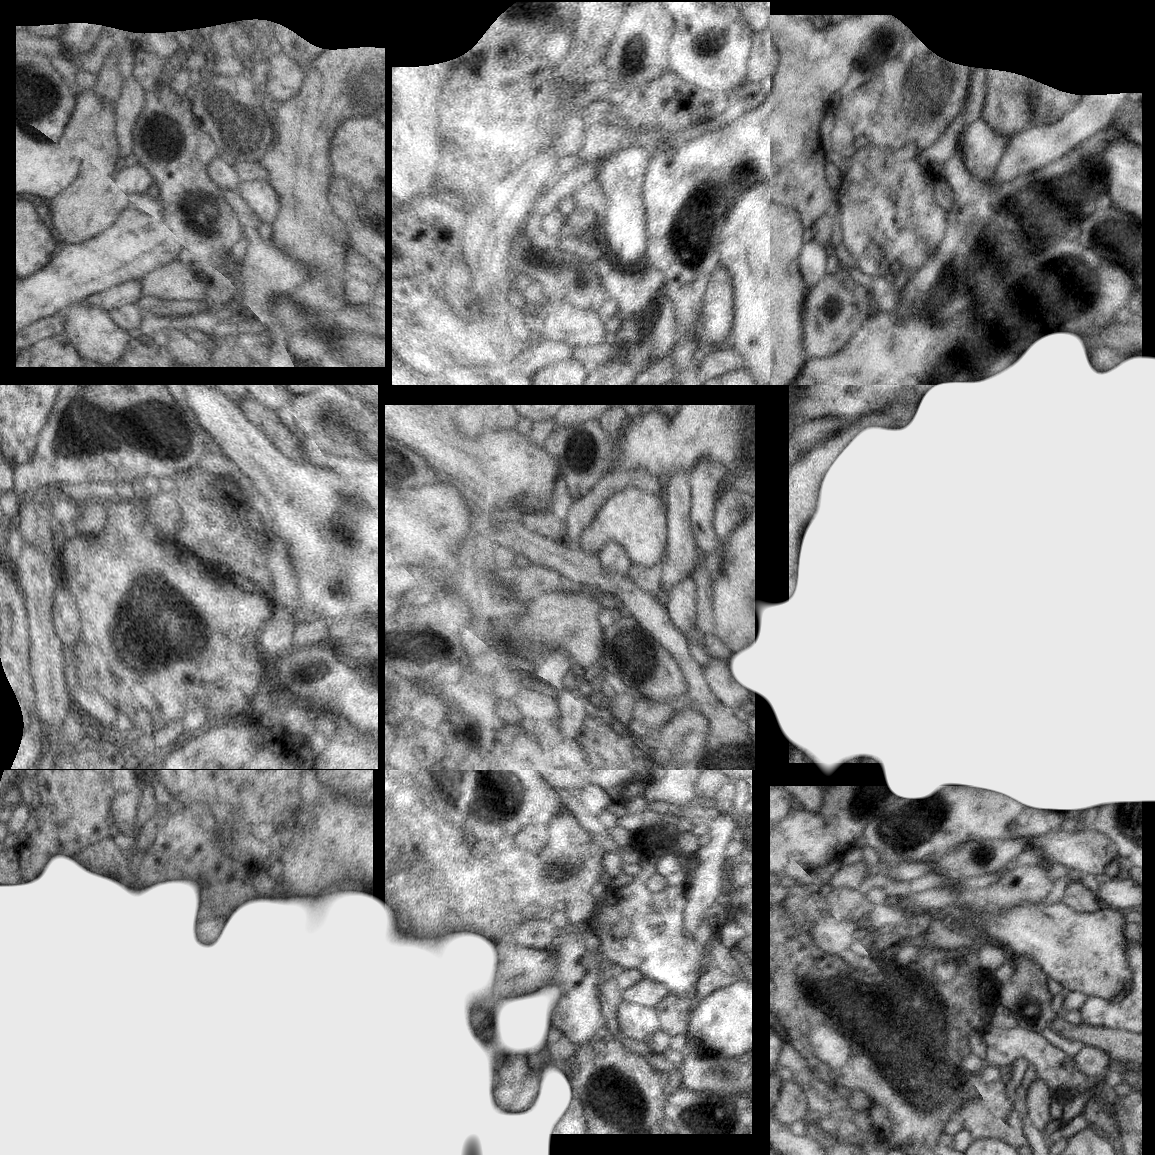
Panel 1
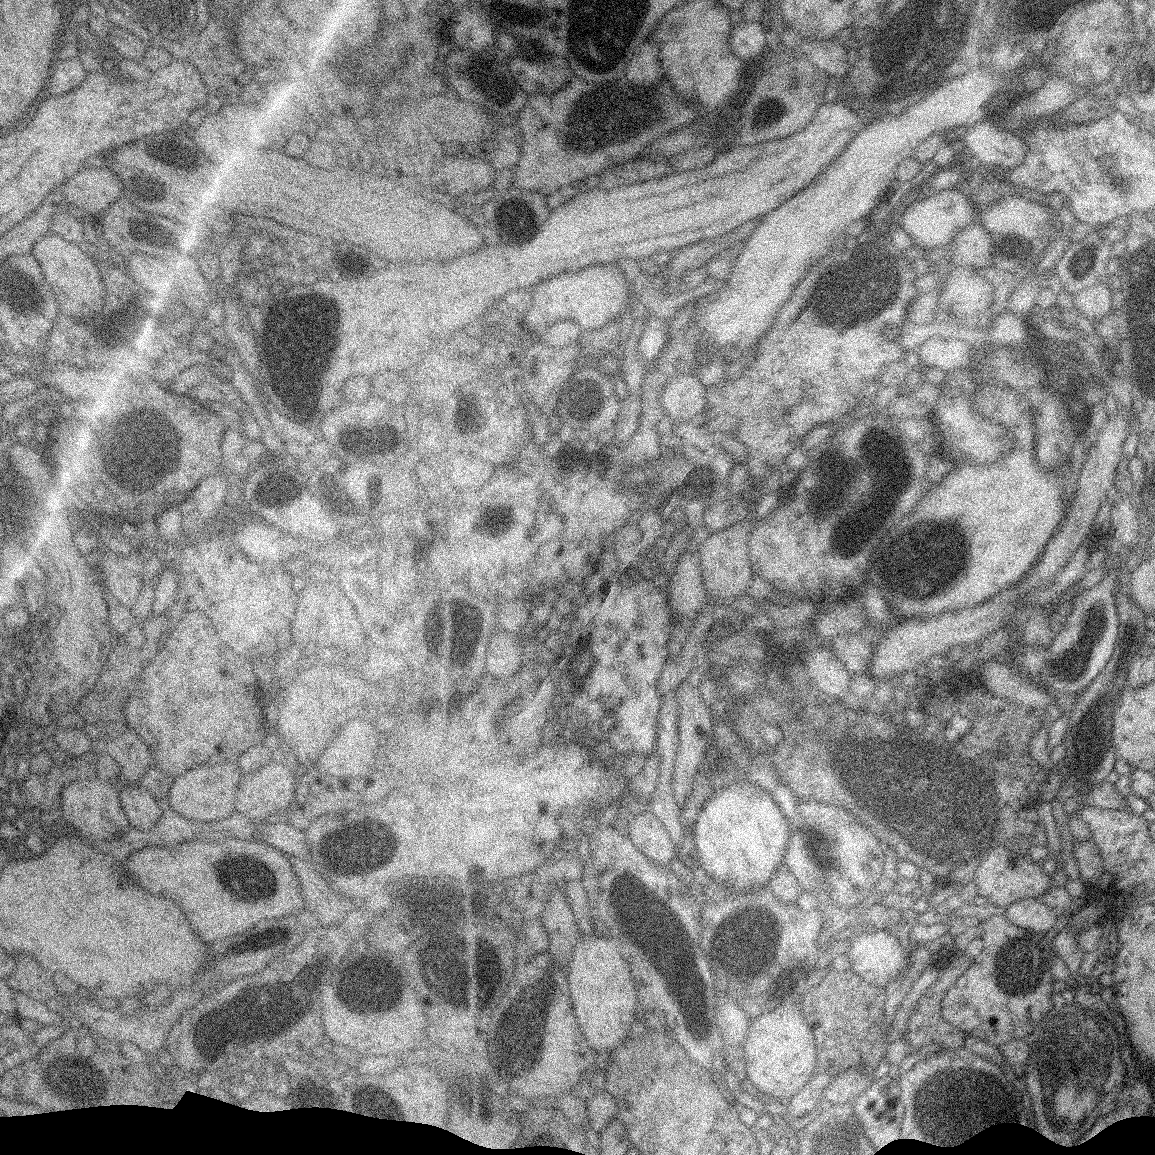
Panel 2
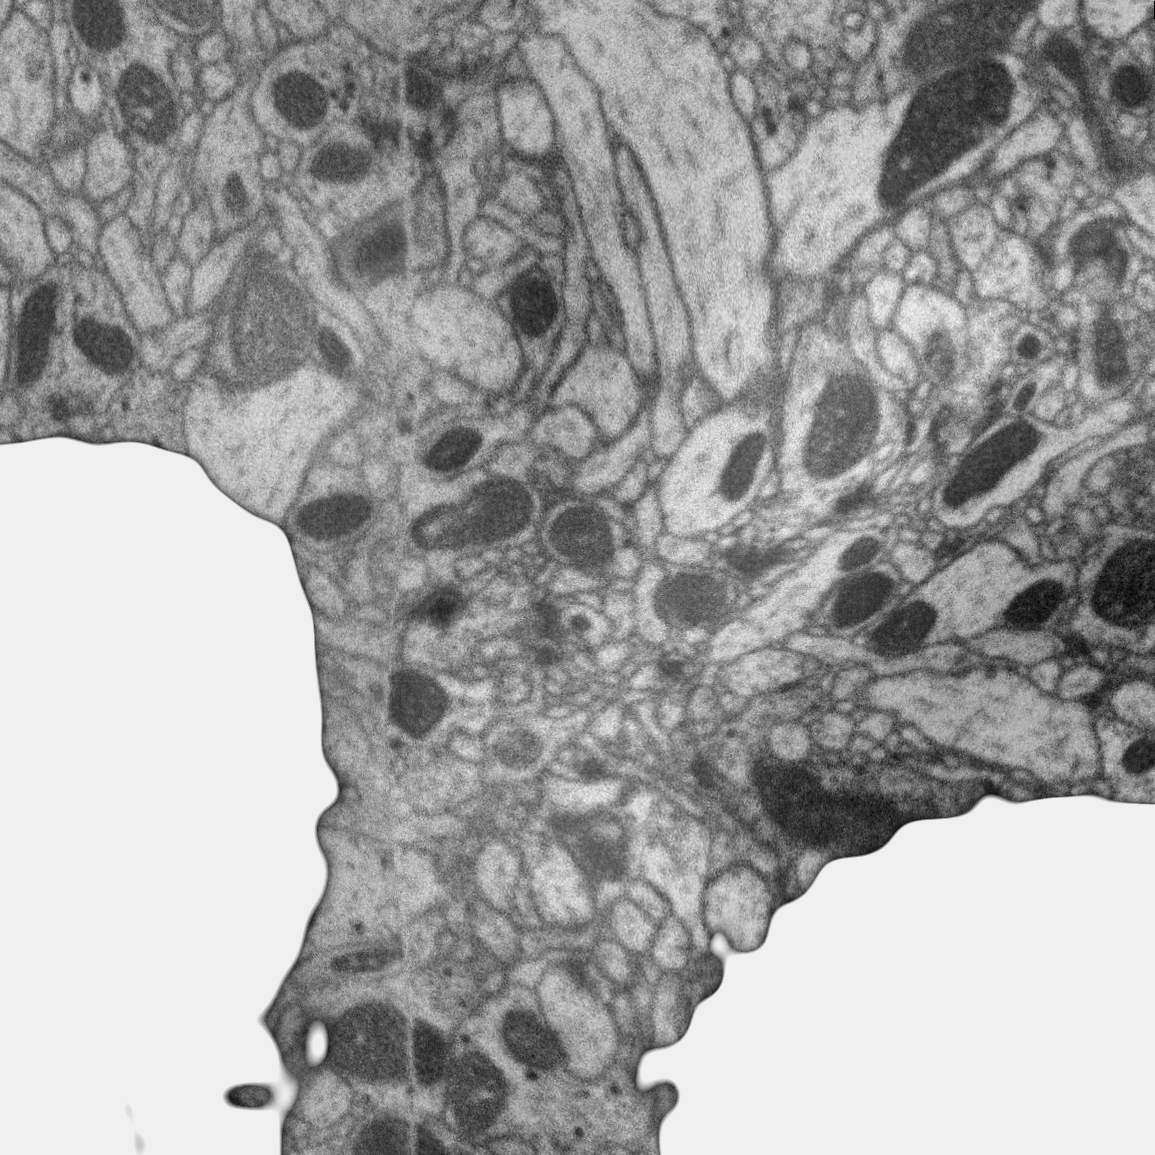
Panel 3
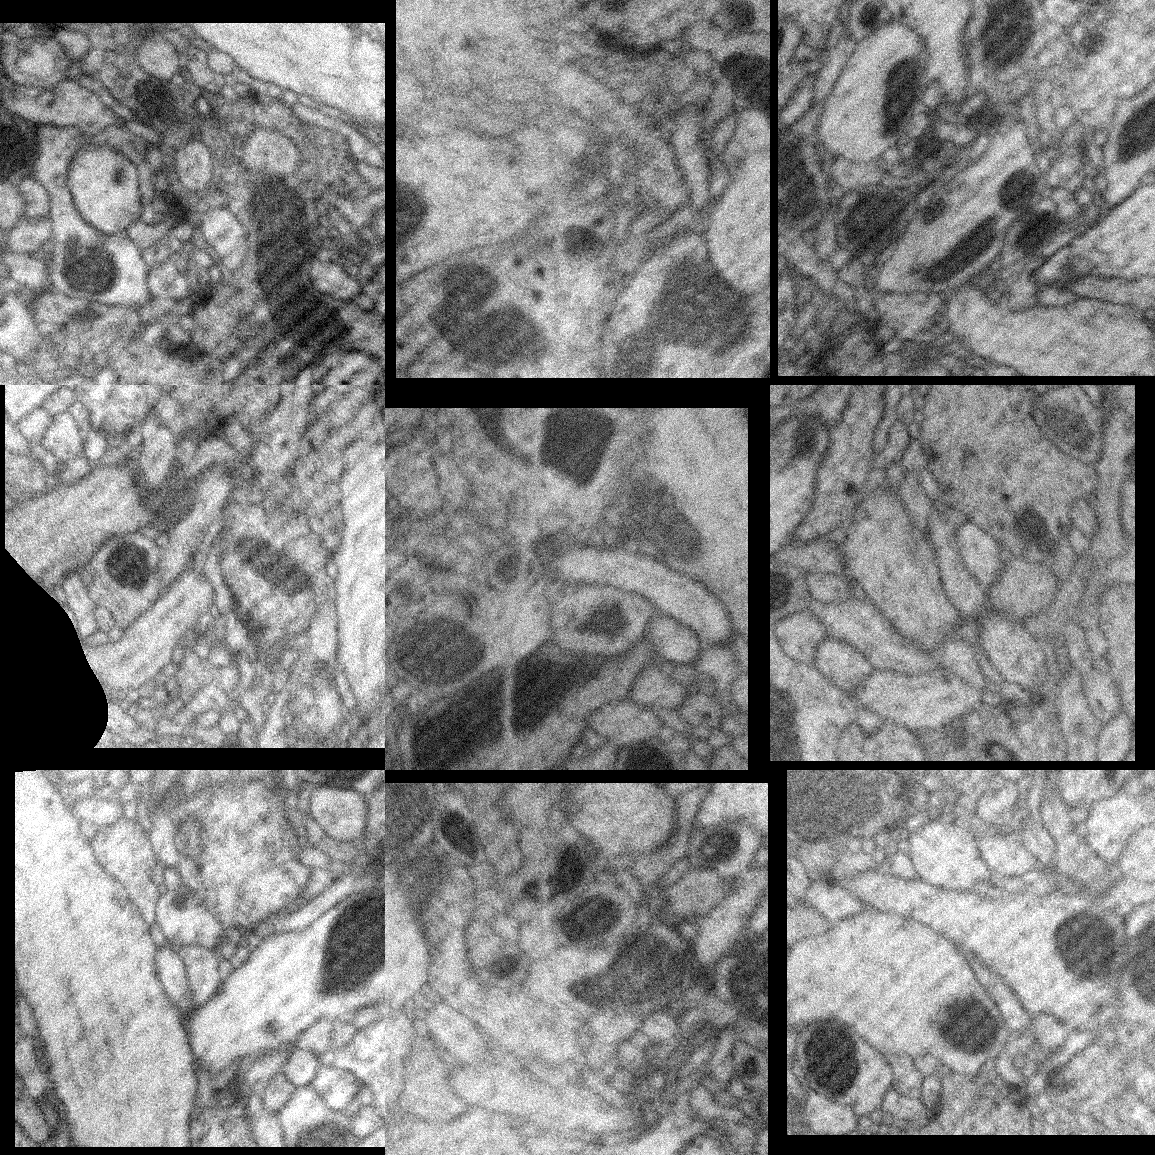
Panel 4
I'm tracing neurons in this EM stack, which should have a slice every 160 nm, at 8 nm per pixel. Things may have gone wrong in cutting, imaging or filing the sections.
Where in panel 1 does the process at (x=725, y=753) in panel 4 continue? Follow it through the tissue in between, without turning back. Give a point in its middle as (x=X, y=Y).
(x=640, y=523)

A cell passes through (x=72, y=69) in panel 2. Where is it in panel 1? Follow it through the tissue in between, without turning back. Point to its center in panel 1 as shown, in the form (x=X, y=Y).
(x=132, y=181)

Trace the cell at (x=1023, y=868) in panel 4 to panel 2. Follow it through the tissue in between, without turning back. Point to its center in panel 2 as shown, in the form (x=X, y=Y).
(x=142, y=812)

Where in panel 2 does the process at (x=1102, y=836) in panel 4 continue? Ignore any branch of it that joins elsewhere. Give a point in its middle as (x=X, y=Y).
(x=204, y=793)

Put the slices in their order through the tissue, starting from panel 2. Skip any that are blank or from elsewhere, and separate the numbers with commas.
2, 1, 3, 4

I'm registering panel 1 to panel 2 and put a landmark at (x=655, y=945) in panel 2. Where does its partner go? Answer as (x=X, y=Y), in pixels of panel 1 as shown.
(x=615, y=1117)

